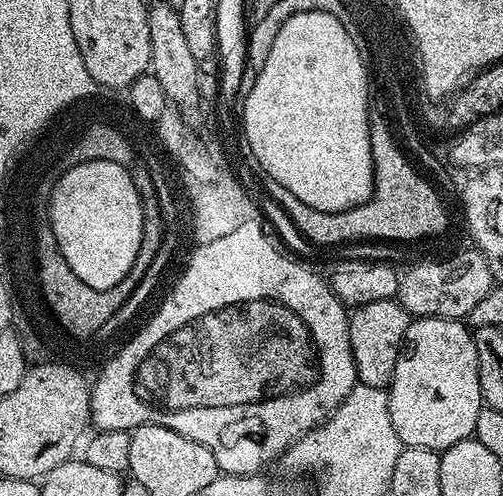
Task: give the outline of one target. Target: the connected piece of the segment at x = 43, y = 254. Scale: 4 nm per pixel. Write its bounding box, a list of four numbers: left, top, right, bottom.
[38,224,158,340]

